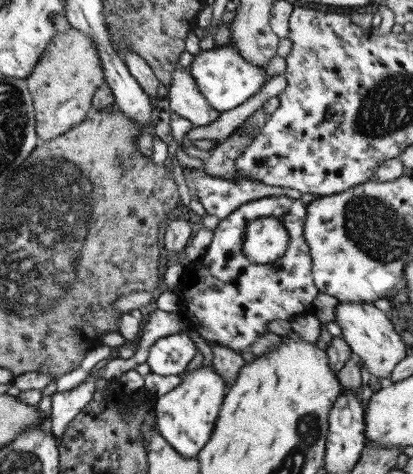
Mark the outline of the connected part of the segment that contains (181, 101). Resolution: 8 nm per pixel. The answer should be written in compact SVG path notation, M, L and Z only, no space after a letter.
M178 67L171 72L169 82L169 112L189 120L193 126L207 125L218 118L219 112L211 108L189 71L188 67Z

